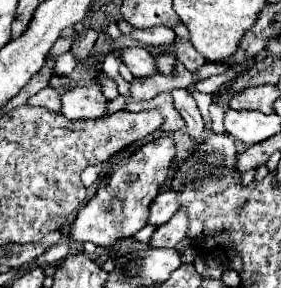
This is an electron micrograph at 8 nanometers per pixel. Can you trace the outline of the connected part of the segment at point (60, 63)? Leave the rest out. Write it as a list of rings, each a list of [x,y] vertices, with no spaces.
[[[65,52],[65,54],[61,54],[61,56],[55,60],[53,72],[67,76],[67,74],[73,72],[73,68],[75,68],[75,58],[71,56],[71,52]]]

